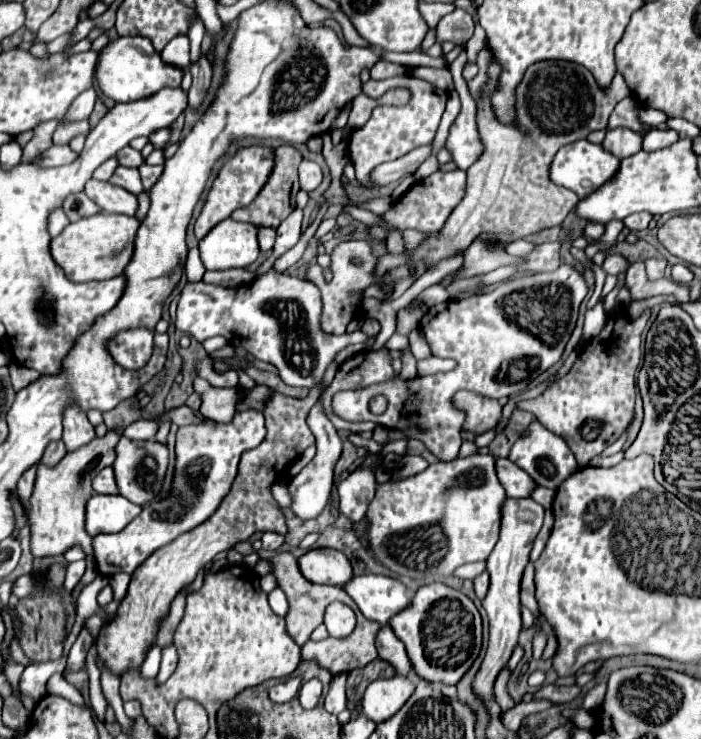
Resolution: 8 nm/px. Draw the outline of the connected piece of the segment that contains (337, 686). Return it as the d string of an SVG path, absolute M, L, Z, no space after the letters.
M346 673L335 675L332 679L329 691L324 700L324 707L331 714L338 715L347 709L346 681Z

